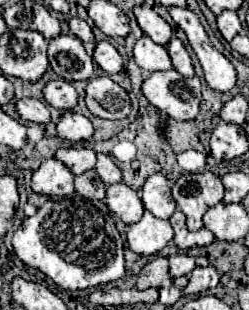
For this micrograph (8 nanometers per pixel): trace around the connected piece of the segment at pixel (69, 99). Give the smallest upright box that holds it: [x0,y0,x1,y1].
[44,79,78,111]

